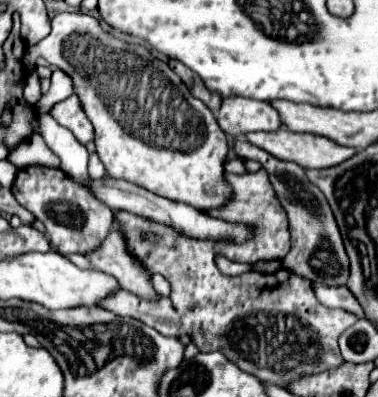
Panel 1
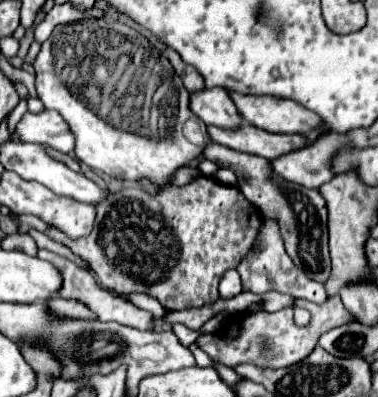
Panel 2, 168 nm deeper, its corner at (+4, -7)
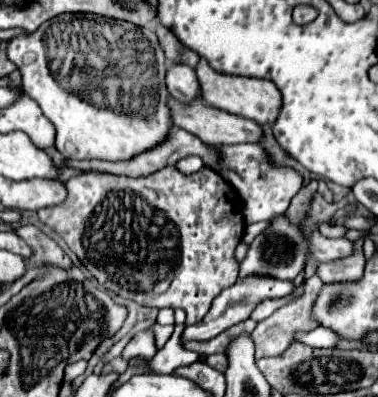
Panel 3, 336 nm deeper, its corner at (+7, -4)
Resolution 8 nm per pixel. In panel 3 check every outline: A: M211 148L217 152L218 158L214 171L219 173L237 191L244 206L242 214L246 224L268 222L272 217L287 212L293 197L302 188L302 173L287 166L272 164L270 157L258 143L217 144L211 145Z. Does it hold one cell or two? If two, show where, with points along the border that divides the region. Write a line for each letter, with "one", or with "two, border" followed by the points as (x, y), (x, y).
A: one

